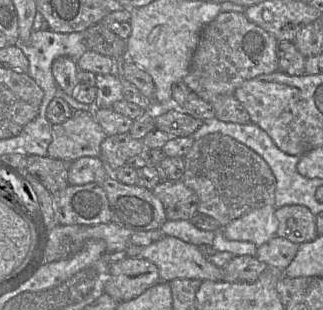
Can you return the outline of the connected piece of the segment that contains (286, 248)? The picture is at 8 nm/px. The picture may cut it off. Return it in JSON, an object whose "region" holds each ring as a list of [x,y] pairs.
{"region":[[[274,236],[268,242],[257,247],[255,257],[266,263],[270,269],[284,271],[295,258],[299,244]]]}

